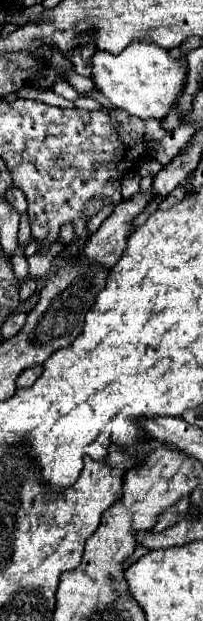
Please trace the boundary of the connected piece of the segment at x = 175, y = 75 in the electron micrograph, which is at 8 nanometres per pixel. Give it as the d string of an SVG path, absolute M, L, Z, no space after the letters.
M141 40L141 42L133 42L129 44L121 54L111 54L107 50L97 50L91 58L91 78L95 82L95 88L115 106L115 108L121 108L137 118L165 118L171 104L175 102L175 98L181 94L183 90L183 84L185 84L185 70L181 68L179 60L177 58L171 58L169 52L161 46L155 46L153 42L147 42L147 40Z

